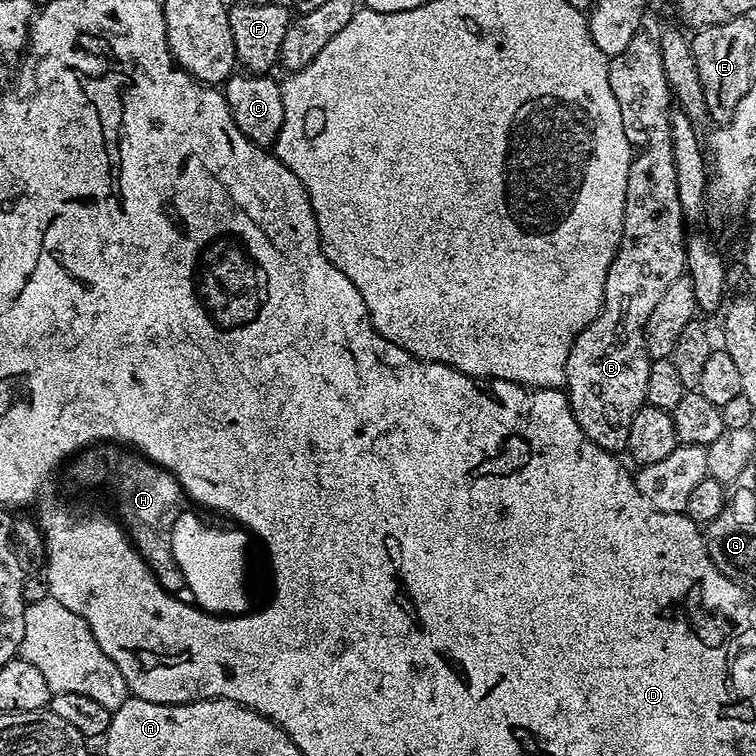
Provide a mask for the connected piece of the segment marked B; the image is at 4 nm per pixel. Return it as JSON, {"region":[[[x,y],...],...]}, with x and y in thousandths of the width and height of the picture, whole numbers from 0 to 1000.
{"region":[[[843,45],[833,56],[833,61],[828,61],[828,66],[823,66],[823,71],[817,71],[806,78],[804,102],[807,103],[807,119],[812,119],[812,130],[817,130],[817,146],[823,146],[823,172],[828,172],[828,183],[836,190],[837,197],[844,200],[836,208],[833,230],[828,241],[825,303],[820,311],[820,325],[815,329],[815,340],[811,341],[807,357],[802,362],[799,405],[794,410],[794,417],[786,421],[786,426],[780,426],[775,430],[759,447],[759,458],[754,458],[754,474],[749,479],[746,501],[749,504],[751,536],[757,540],[757,546],[765,558],[765,563],[770,569],[770,574],[775,574],[775,579],[780,579],[780,585],[786,585],[796,595],[802,595],[811,601],[820,601],[820,598],[824,599],[831,590],[831,575],[833,574],[836,549],[840,548],[844,541],[851,540],[854,533],[854,504],[860,500],[862,476],[858,472],[857,464],[849,459],[849,437],[854,431],[854,426],[860,421],[865,405],[870,405],[870,399],[876,399],[876,389],[881,389],[881,384],[885,378],[894,370],[901,369],[907,360],[907,306],[905,307],[905,302],[907,303],[907,292],[905,280],[901,278],[899,269],[897,267],[894,231],[892,230],[892,204],[888,196],[888,167],[885,164],[885,149],[889,132],[884,110],[878,104],[876,71],[873,70],[869,54],[866,52],[857,52],[851,45]]]}

